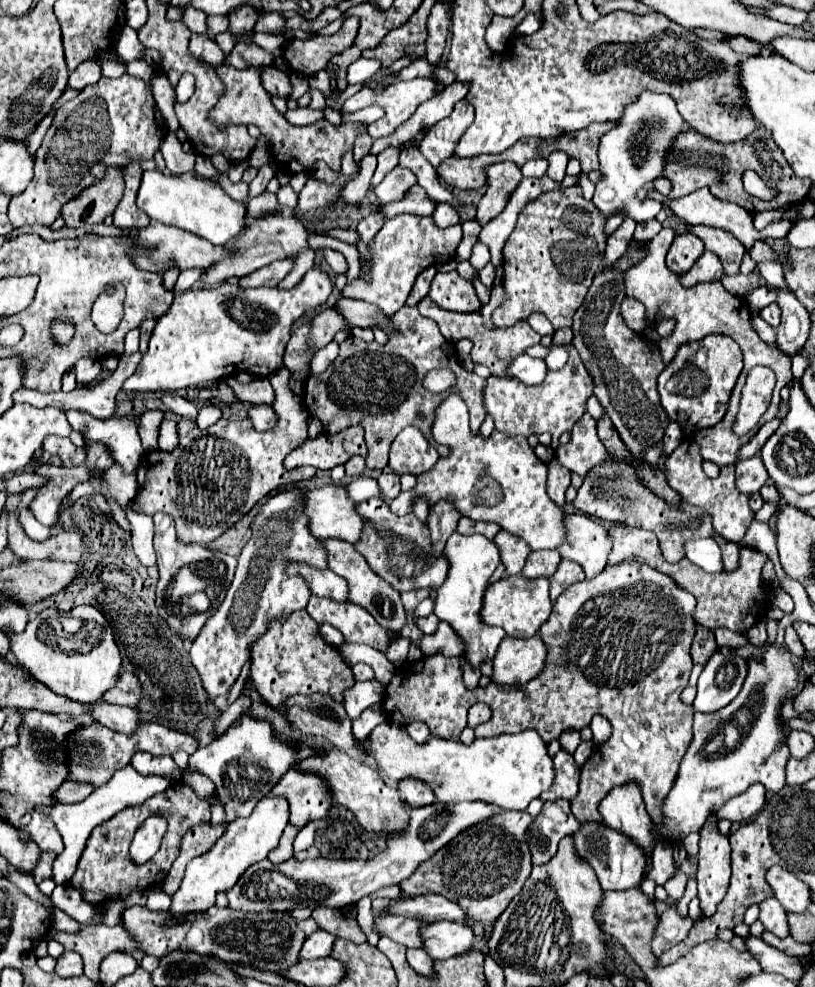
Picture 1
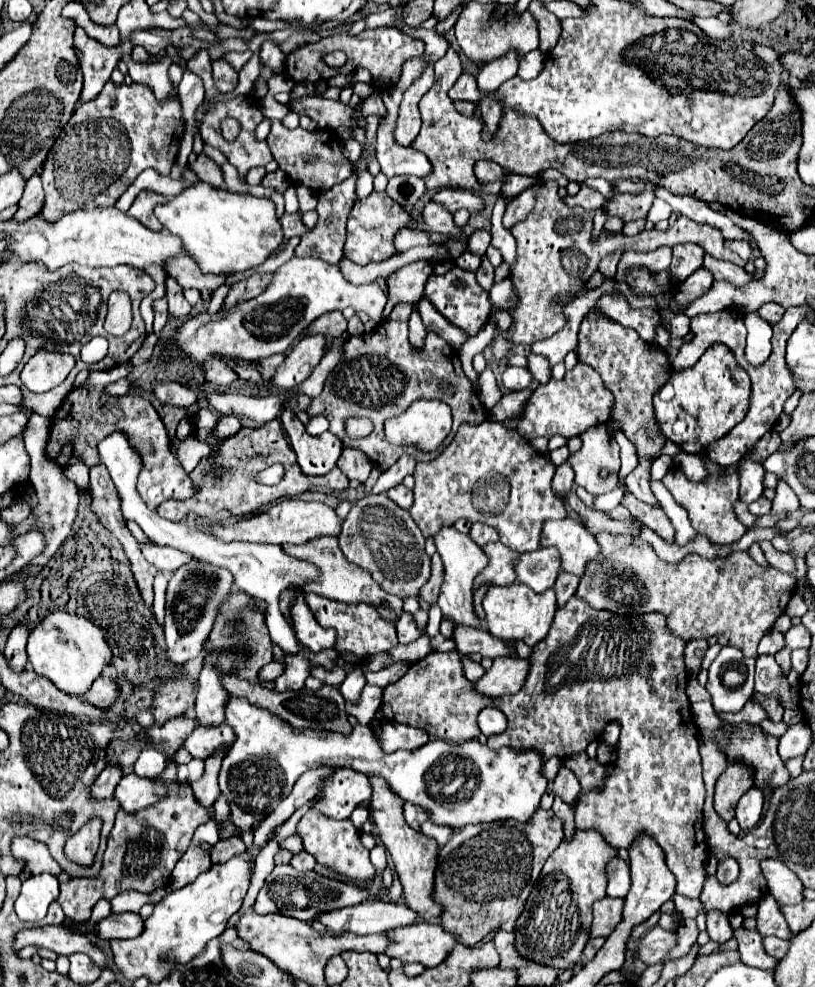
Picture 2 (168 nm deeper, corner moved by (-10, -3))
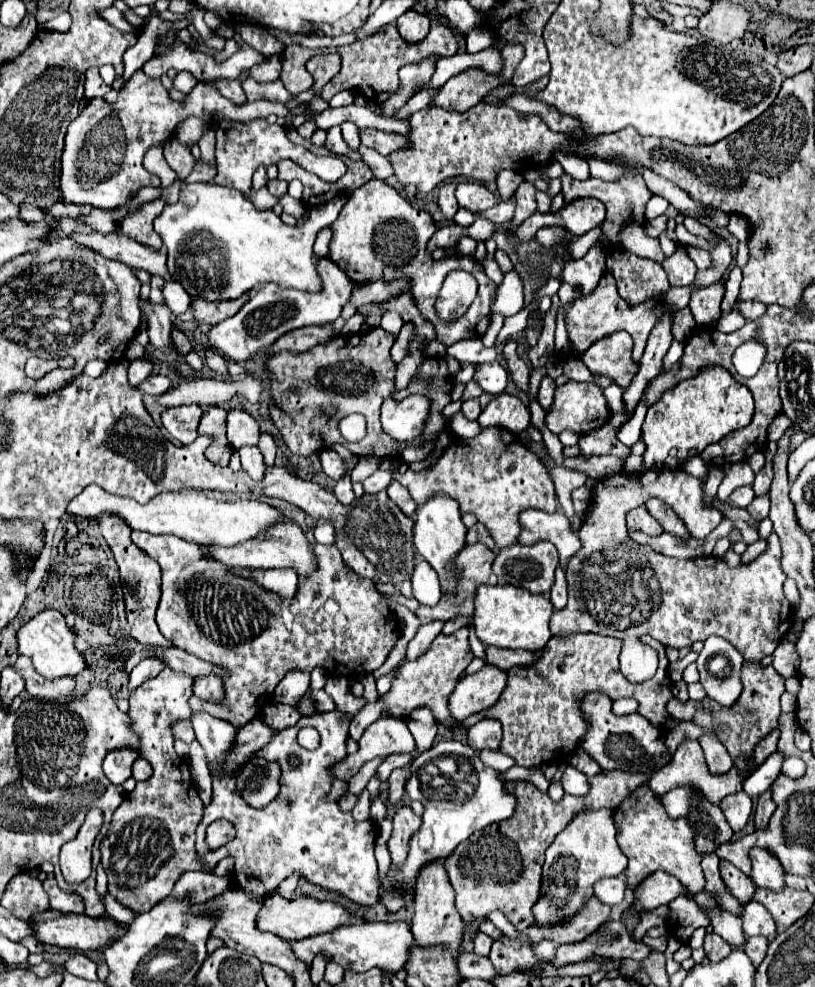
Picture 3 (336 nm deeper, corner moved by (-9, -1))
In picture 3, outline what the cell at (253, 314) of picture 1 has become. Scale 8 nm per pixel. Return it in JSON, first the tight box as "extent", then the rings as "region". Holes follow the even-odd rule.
{"extent":[208,257,354,365],"region":[[[328,257],[320,259],[318,263],[318,277],[320,277],[320,291],[308,293],[298,289],[280,289],[276,283],[266,283],[250,293],[250,299],[242,305],[242,309],[230,317],[214,325],[208,333],[208,345],[216,349],[220,355],[246,365],[248,359],[258,355],[260,351],[272,347],[282,335],[292,329],[306,327],[306,325],[324,325],[340,317],[344,305],[350,303],[350,295],[354,289],[352,279]]]}

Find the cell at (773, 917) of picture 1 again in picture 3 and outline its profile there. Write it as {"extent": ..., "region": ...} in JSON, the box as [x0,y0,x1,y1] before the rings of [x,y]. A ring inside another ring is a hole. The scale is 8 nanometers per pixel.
{"extent":[742,901,778,937],"region":[[[750,901],[748,905],[744,905],[742,929],[746,937],[752,937],[752,935],[774,937],[778,933],[774,917],[766,911],[766,907],[762,907],[762,903],[756,903],[756,901]]]}

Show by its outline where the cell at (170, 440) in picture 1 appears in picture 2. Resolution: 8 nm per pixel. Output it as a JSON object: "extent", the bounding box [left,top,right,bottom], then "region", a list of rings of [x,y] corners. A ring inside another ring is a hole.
{"extent":[171,437,215,473],"region":[[[189,437],[187,441],[177,441],[177,439],[173,439],[173,441],[171,441],[171,449],[173,449],[173,453],[181,459],[183,469],[185,469],[187,473],[191,473],[191,471],[199,465],[201,459],[209,459],[211,453],[215,451],[211,445],[201,443],[201,441],[197,441],[195,437]]]}

